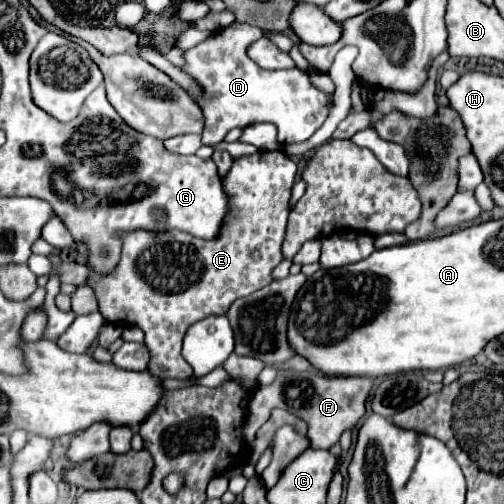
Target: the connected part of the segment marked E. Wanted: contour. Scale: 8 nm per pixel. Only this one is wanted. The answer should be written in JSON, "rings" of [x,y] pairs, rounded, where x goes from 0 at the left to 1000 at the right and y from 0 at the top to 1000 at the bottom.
{"rings":[[[508,300],[500,308],[468,312],[456,339],[440,355],[440,375],[452,387],[452,427],[444,431],[433,470],[409,478],[357,458],[306,466],[302,458],[270,454],[246,466],[242,514],[218,546],[190,546],[179,538],[179,569],[190,577],[202,629],[214,641],[274,645],[286,657],[286,681],[298,700],[294,736],[306,748],[373,752],[381,744],[381,728],[357,700],[365,657],[393,633],[413,625],[444,625],[444,617],[452,617],[472,589],[496,585],[540,558],[540,538],[560,518],[556,486],[563,474],[587,343],[587,323],[563,300]]]}

